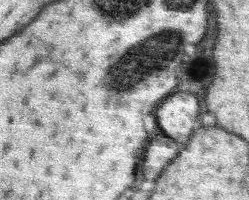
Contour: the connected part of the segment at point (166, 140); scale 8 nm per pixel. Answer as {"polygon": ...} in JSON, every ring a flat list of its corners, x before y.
{"polygon":[[166,134,150,141,148,153,142,161,142,175,145,180,157,180,161,173,178,155,178,142]]}

